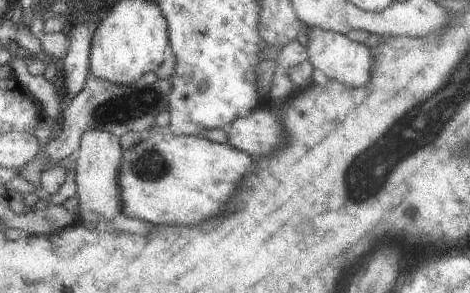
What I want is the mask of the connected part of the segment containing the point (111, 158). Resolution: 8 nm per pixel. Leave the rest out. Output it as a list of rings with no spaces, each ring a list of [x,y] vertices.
[[[90,129],[82,135],[75,153],[76,165],[74,165],[76,196],[80,202],[76,214],[77,223],[85,222],[88,213],[94,213],[108,221],[112,221],[114,217],[118,217],[118,213],[122,213],[122,199],[120,199],[120,185],[118,185],[120,177],[118,167],[122,161],[122,151],[120,138],[112,133]]]

